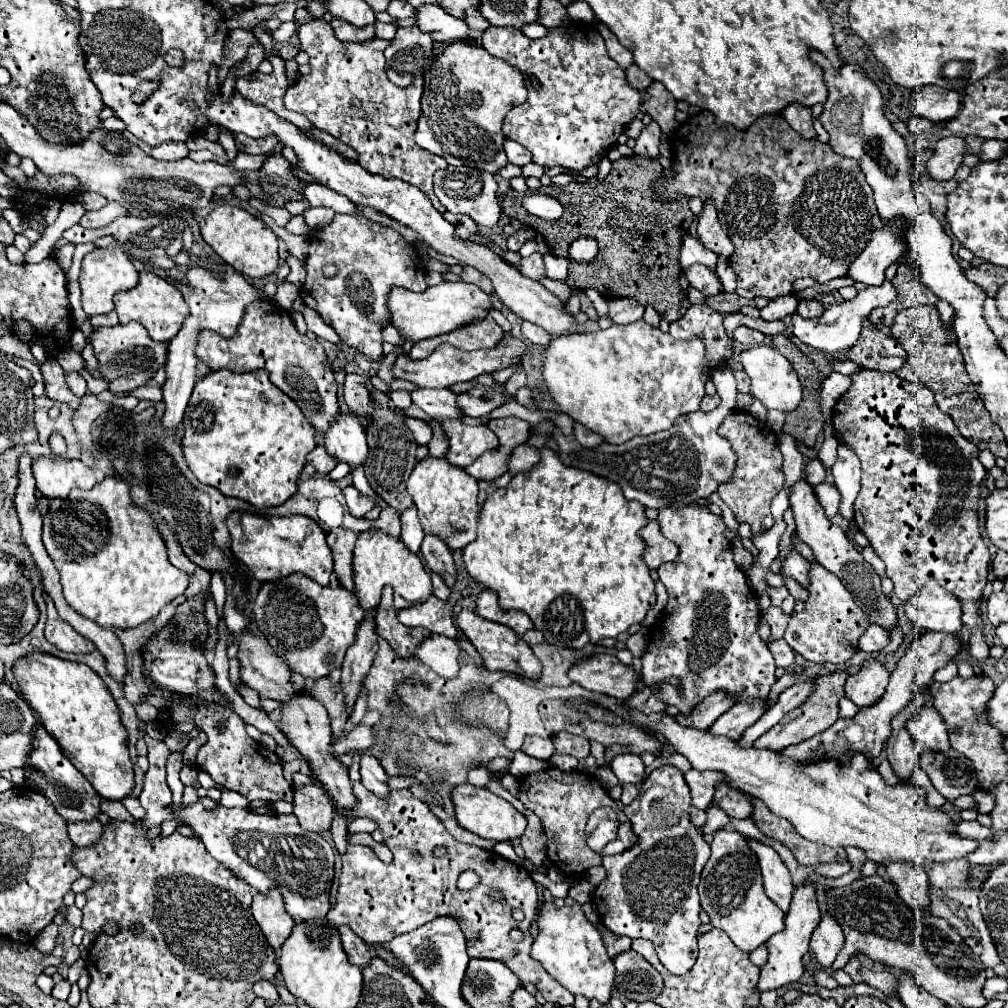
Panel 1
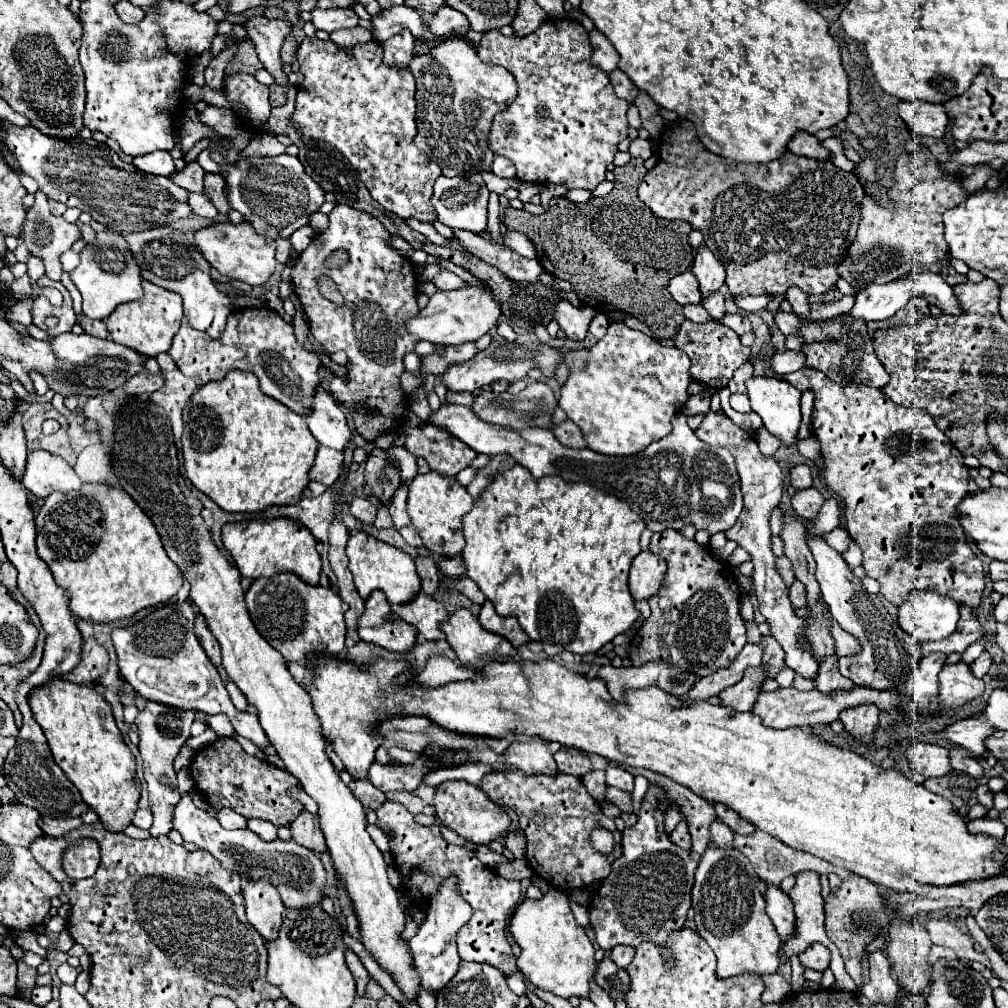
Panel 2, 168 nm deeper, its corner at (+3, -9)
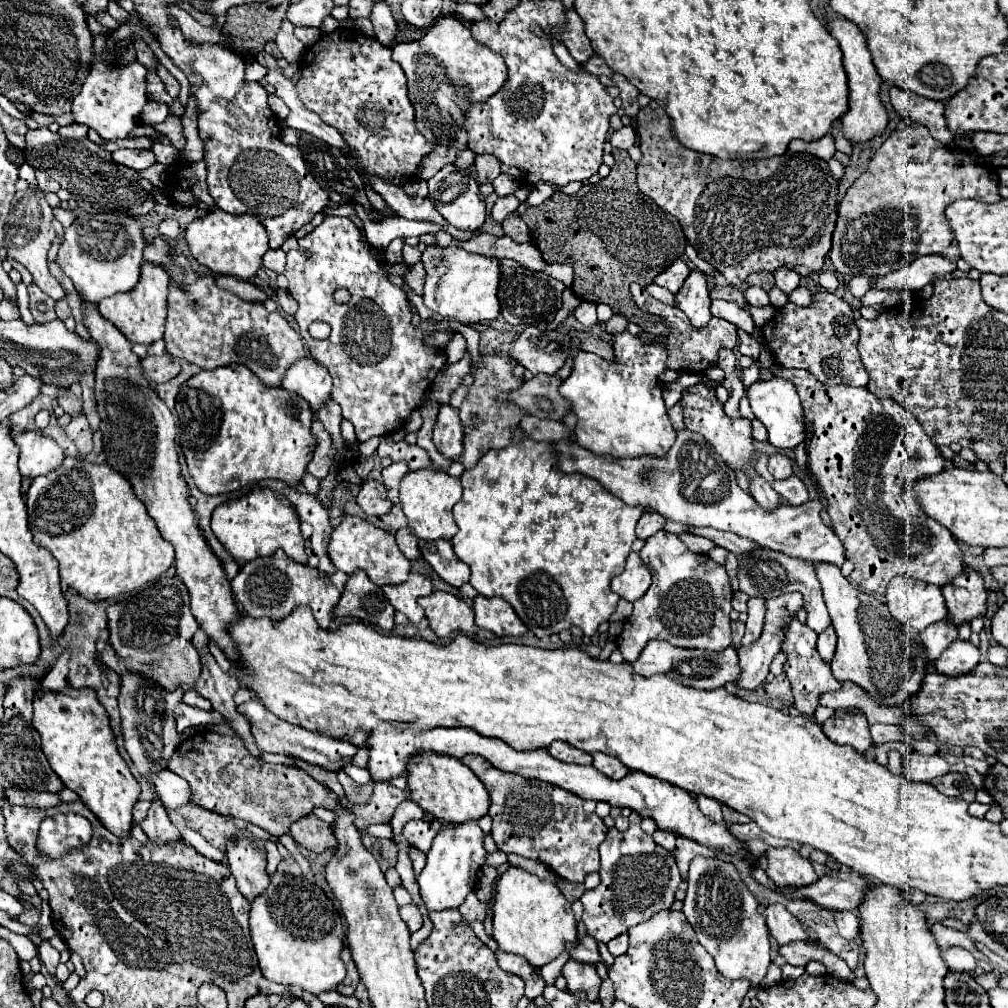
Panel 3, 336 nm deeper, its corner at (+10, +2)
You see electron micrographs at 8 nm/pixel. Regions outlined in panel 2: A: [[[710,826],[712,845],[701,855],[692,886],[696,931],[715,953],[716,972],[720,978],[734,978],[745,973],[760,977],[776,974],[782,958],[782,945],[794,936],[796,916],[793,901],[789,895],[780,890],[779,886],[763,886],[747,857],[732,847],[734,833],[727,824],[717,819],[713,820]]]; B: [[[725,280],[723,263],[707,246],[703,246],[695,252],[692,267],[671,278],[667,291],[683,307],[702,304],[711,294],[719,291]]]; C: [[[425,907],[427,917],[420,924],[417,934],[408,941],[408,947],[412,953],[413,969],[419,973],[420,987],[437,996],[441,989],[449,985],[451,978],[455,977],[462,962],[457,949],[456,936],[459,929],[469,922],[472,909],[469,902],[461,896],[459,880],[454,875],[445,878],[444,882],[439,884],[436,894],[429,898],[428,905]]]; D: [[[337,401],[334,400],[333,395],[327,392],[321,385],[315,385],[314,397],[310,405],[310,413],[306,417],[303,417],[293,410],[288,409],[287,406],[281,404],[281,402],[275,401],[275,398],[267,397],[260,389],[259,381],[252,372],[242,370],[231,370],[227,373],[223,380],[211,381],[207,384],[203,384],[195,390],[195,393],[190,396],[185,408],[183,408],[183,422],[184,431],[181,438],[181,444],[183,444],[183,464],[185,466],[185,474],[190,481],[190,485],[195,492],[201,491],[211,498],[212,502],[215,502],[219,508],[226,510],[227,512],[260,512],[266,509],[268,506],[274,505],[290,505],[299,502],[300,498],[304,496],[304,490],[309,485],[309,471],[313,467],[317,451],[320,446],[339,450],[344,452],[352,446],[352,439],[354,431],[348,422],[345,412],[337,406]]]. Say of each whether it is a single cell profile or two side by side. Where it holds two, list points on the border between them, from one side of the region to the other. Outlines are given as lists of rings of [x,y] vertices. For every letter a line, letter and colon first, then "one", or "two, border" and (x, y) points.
A: two, border (764, 886), (763, 899), (765, 901), (766, 914), (780, 939), (781, 945)
B: two, border (690, 268), (690, 271), (695, 276), (702, 300)
C: one
D: two, border (305, 417), (304, 420), (307, 428), (320, 445)

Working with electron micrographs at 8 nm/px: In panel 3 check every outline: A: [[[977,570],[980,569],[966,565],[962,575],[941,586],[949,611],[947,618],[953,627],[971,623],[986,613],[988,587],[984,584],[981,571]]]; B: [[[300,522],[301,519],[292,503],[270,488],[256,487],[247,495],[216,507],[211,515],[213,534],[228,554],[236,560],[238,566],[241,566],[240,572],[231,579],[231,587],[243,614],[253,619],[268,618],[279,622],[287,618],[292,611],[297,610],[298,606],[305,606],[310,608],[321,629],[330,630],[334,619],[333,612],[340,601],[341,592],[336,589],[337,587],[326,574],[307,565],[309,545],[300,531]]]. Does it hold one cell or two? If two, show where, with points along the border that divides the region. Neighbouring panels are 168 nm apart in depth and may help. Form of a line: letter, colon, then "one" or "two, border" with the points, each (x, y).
A: one
B: two, border (306, 564), (291, 558), (282, 549), (277, 549), (272, 554), (256, 557), (241, 566)

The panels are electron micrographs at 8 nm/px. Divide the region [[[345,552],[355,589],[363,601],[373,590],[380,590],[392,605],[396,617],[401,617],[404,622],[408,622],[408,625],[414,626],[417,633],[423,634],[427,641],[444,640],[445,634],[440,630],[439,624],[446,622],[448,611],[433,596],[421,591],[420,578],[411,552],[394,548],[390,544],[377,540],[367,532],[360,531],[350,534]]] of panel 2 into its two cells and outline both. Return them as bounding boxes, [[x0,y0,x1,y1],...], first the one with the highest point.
[[345,531,421,604],[392,591,448,641]]

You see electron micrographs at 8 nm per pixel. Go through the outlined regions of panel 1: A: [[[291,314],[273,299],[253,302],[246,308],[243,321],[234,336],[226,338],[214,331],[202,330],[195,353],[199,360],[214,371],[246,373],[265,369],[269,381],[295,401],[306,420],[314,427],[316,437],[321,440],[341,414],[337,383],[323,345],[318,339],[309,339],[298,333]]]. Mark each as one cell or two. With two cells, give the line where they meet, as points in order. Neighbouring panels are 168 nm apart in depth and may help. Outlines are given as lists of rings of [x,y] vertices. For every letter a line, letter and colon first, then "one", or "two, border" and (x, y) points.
A: one

